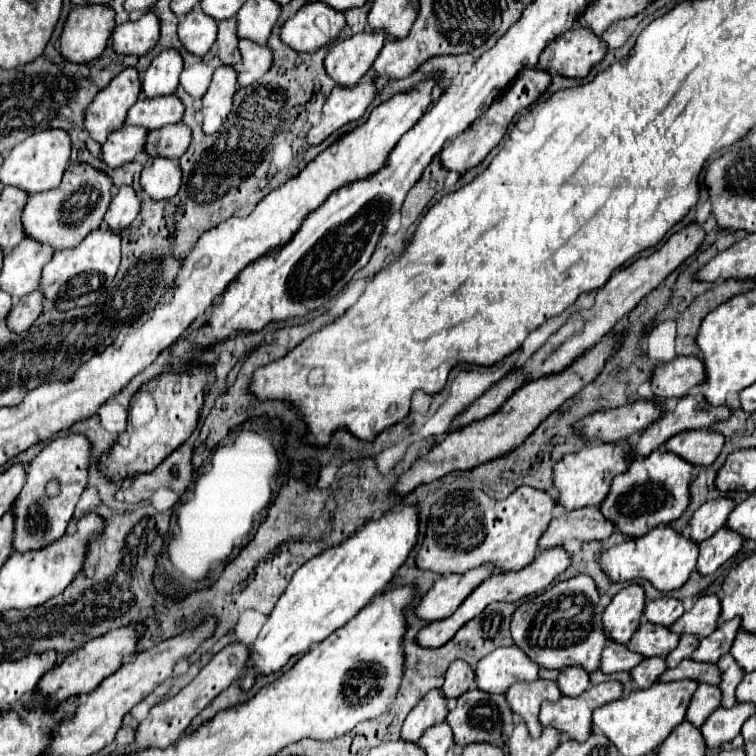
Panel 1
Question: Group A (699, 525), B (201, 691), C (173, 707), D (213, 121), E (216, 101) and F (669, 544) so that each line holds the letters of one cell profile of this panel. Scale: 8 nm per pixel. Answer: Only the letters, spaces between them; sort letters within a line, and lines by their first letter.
A
B C
D E
F

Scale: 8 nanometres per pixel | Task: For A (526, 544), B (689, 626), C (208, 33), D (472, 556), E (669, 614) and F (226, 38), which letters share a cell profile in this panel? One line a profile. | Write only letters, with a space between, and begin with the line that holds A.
A D
B
C
E
F

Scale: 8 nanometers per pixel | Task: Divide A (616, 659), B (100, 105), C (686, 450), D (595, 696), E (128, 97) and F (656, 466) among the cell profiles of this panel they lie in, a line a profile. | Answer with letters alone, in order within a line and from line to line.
A
B E
C
D
F

